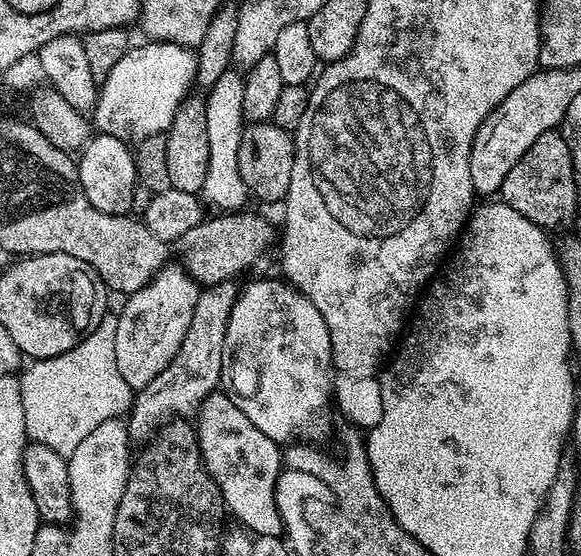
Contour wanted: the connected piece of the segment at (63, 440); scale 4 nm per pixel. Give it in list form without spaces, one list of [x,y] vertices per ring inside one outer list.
[[[107,314],[97,326],[90,329],[82,341],[72,350],[47,360],[39,360],[32,364],[30,373],[21,377],[24,426],[29,439],[36,444],[48,446],[53,452],[58,452],[63,458],[69,457],[80,442],[87,438],[96,426],[109,420],[121,417],[131,407],[132,391],[128,382],[121,377],[117,369],[116,330],[118,316]]]

